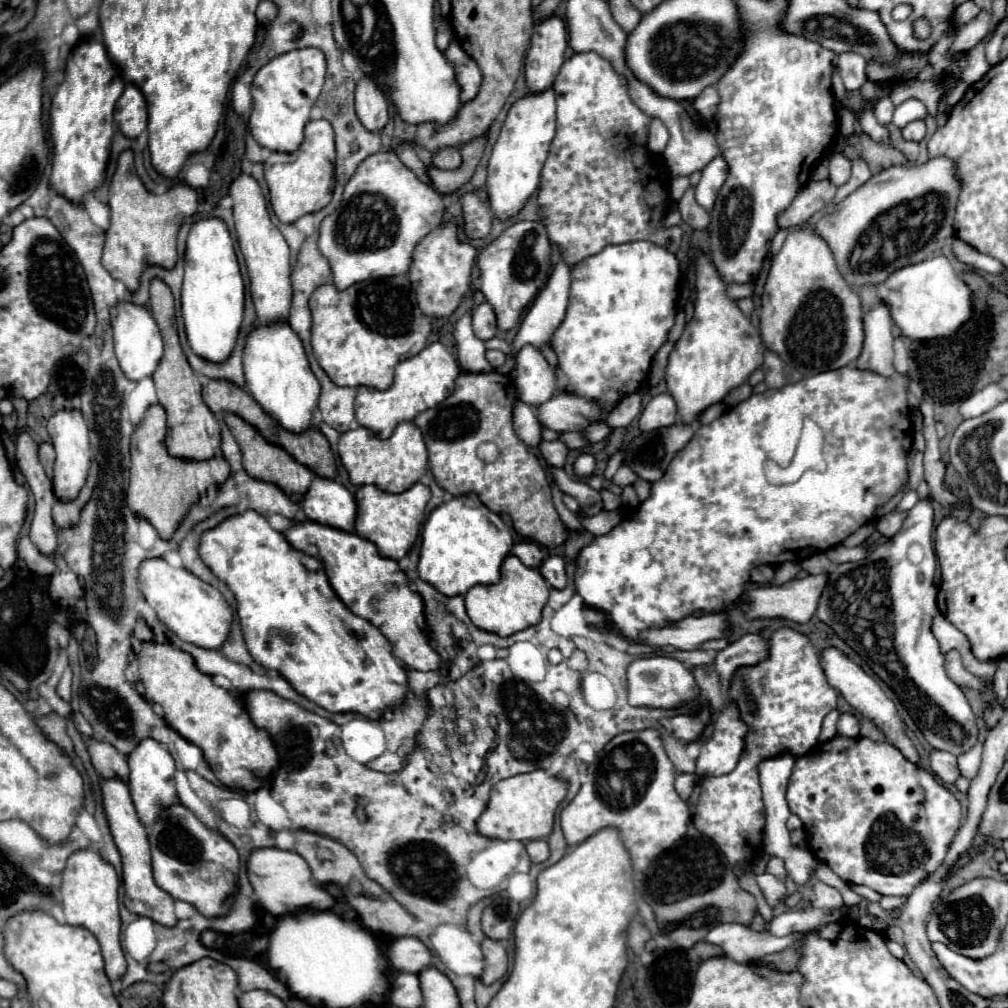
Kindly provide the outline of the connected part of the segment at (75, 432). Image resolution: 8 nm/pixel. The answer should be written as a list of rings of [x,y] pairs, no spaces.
[[[62,409],[48,419],[46,429],[48,429],[48,435],[52,437],[52,445],[56,449],[56,463],[54,463],[54,477],[52,477],[54,495],[62,501],[74,499],[80,493],[80,489],[86,481],[86,475],[88,475],[88,467],[90,467],[88,427],[78,409]]]

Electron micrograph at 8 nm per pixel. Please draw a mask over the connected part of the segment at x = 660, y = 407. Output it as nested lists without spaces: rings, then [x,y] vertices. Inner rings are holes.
[[[670,393],[656,395],[644,407],[640,419],[640,431],[658,431],[676,423],[676,403]]]

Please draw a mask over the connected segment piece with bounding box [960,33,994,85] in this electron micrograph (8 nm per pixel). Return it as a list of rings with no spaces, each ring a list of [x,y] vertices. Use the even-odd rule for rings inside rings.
[[[990,33],[984,41],[980,41],[974,49],[970,49],[970,51],[966,53],[966,67],[962,69],[962,75],[960,75],[960,79],[962,79],[964,83],[972,85],[972,83],[980,81],[980,79],[988,73],[990,63],[988,63],[986,57],[984,57],[984,45],[992,39],[992,35],[994,35],[994,33]]]

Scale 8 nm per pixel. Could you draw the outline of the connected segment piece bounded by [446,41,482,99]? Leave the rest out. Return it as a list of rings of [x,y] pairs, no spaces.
[[[458,41],[450,43],[450,47],[446,49],[446,57],[454,63],[454,67],[458,71],[462,99],[474,99],[480,89],[480,83],[482,83],[482,73],[480,73],[478,63],[474,63],[474,59],[470,55],[466,55],[466,51],[460,47]]]

